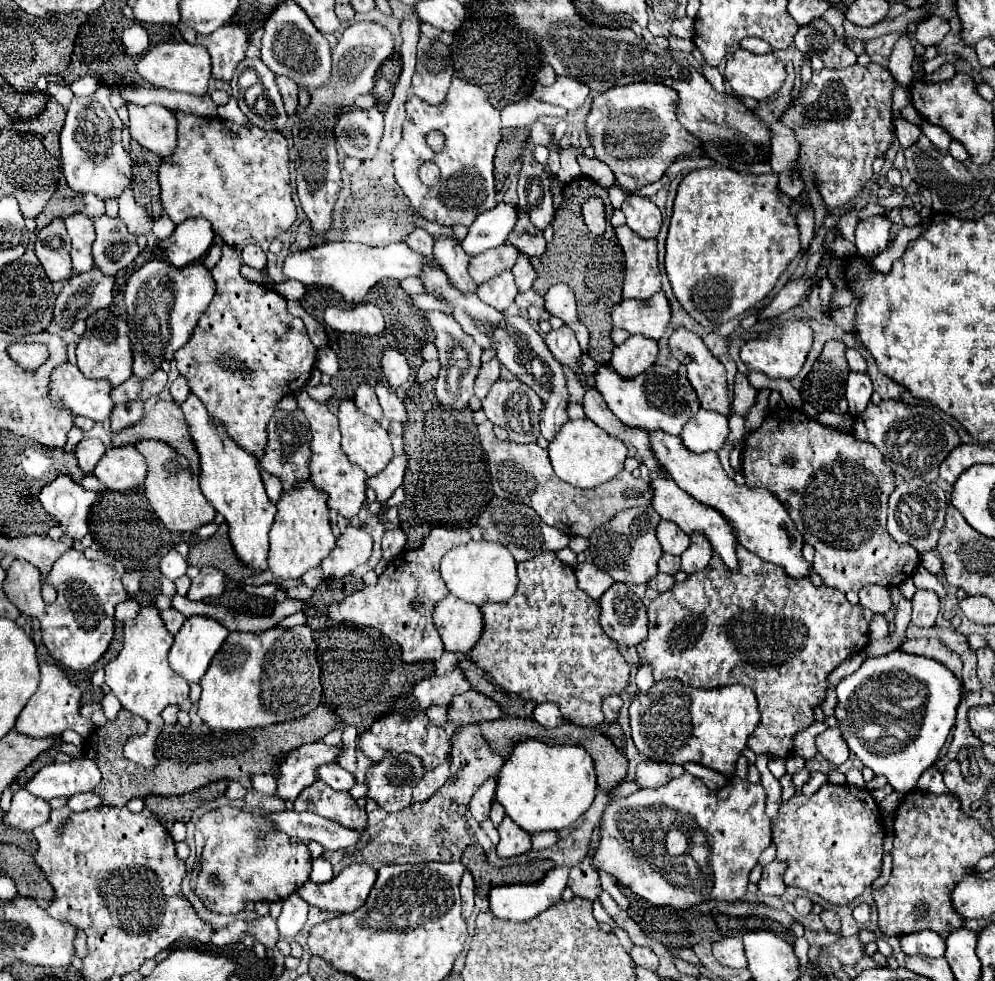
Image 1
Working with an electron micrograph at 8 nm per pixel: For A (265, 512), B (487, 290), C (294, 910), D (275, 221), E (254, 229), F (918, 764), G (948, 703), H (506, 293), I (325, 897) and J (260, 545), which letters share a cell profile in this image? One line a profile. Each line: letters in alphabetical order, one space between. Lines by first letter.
A J
B H
C
D E
F G
I

